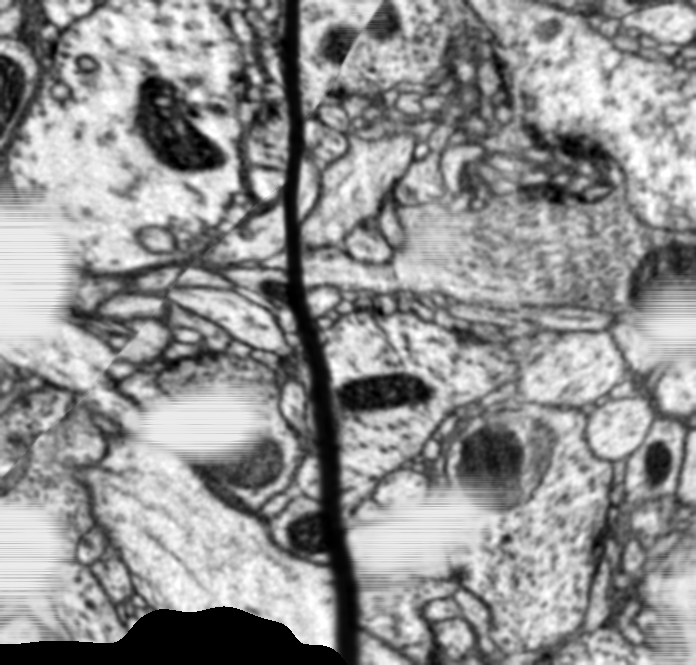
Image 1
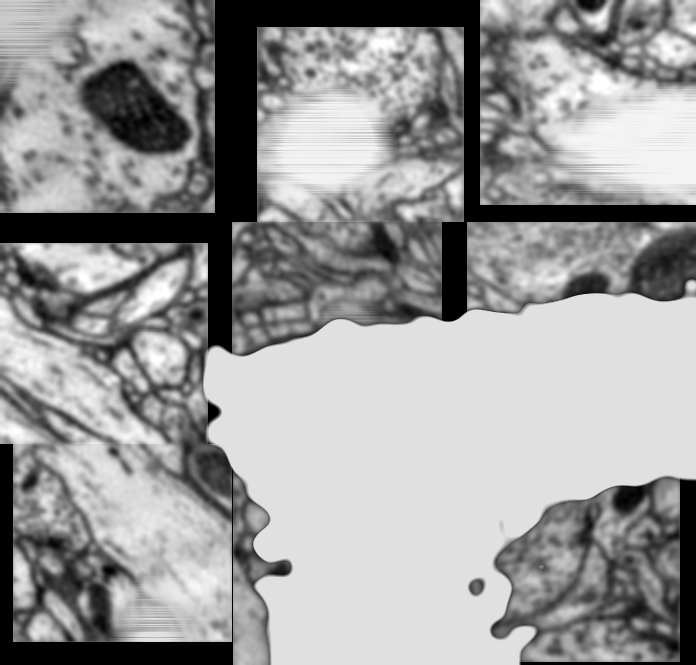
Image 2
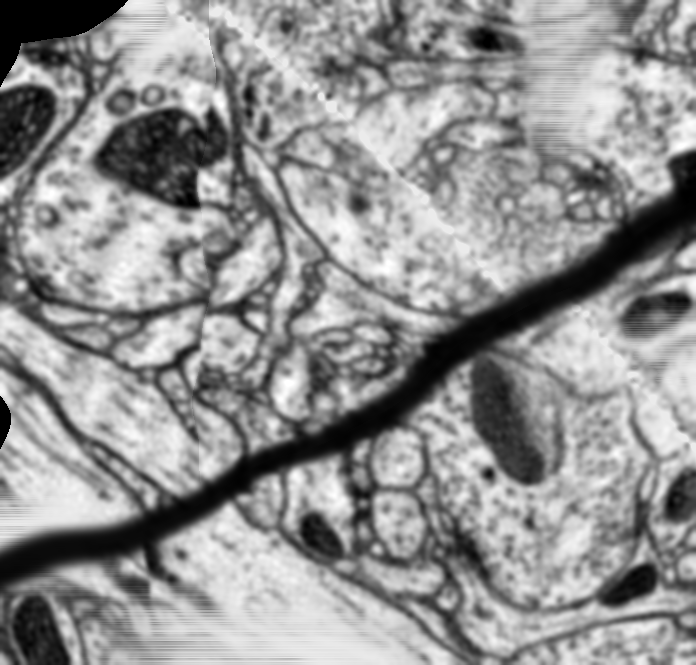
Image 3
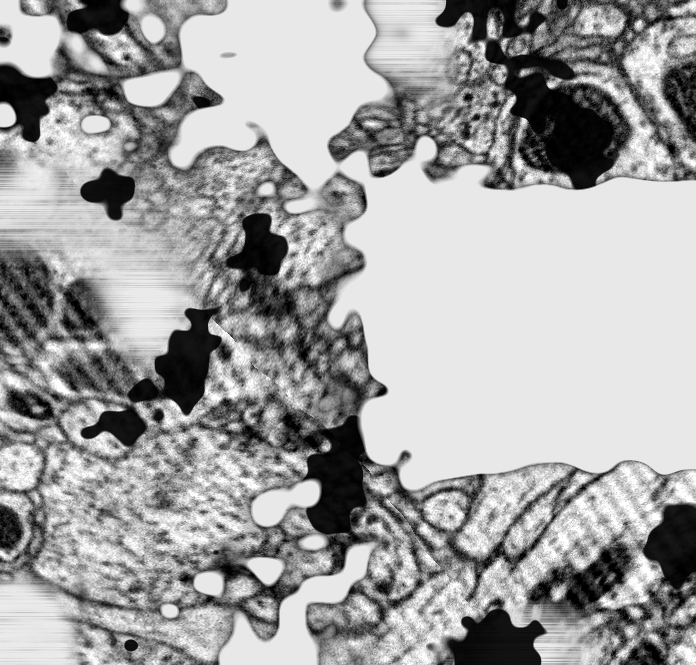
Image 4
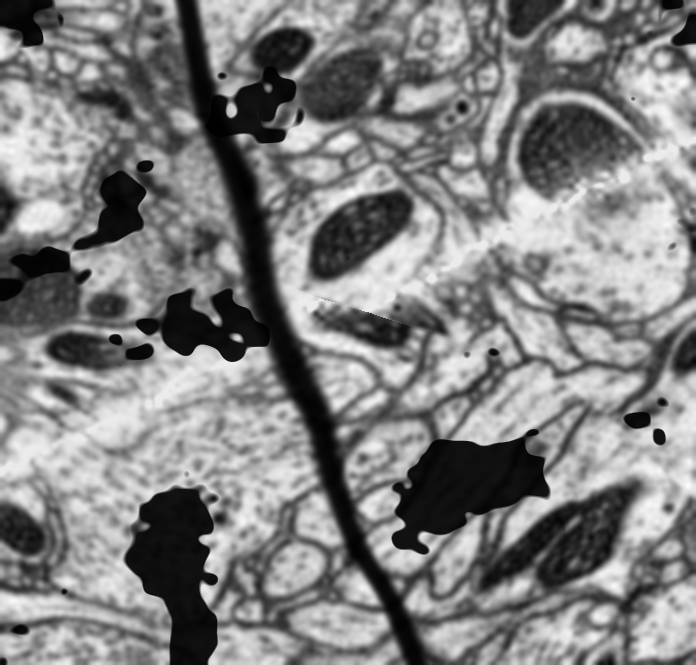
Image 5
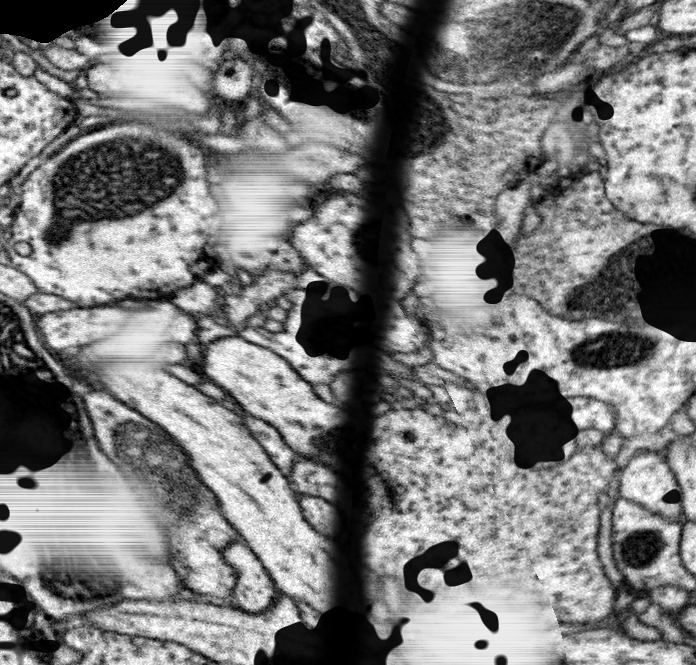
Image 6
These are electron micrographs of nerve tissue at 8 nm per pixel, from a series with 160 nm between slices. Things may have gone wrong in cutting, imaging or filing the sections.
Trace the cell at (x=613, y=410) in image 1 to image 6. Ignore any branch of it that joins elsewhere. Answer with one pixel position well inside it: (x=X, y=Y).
(x=650, y=481)

